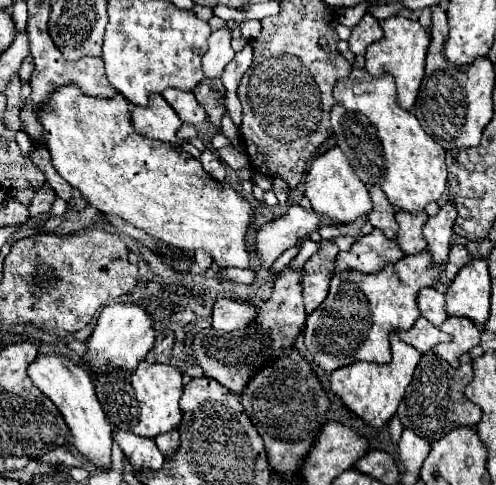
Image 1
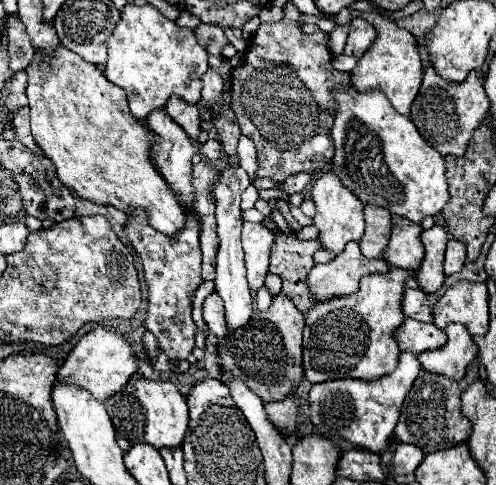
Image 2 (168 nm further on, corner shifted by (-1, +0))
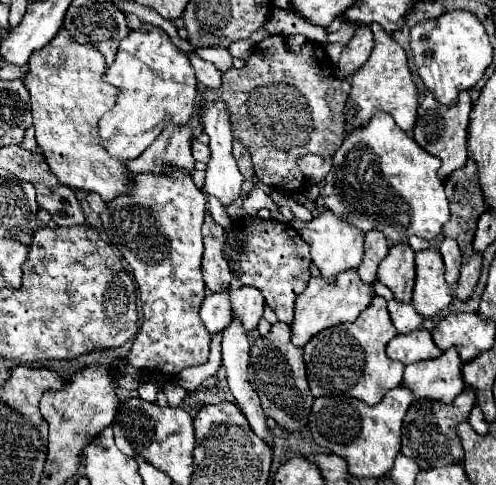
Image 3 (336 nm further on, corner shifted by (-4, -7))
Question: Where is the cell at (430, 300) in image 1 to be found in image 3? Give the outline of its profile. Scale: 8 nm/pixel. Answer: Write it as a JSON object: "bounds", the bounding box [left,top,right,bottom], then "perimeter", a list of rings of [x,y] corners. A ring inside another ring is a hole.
{"bounds":[388,301,422,333],"perimeter":[[[388,301],[388,313],[390,319],[396,327],[398,333],[410,333],[422,325],[422,317],[416,315],[416,309],[410,303],[398,303],[398,301]]]}

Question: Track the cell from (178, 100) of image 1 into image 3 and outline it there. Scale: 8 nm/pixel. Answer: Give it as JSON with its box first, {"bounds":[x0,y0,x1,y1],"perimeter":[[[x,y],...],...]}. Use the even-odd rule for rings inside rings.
{"bounds":[126,125,194,177],"perimeter":[[[168,125],[162,135],[138,157],[126,163],[130,177],[138,173],[164,173],[166,167],[182,169],[184,173],[192,173],[194,157],[190,151],[192,133],[188,127]]]}

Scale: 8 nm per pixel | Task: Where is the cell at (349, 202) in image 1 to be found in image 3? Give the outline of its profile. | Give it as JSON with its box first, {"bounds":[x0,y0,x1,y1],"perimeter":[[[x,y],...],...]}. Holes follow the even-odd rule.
{"bounds":[298,211,364,283],"perimeter":[[[322,211],[318,217],[314,217],[308,227],[300,229],[298,231],[300,237],[310,245],[310,257],[312,257],[312,263],[320,269],[320,277],[328,283],[332,283],[336,279],[338,273],[344,273],[348,269],[358,269],[360,263],[362,263],[362,255],[364,255],[364,235],[348,225],[344,219],[336,217],[332,211]]]}

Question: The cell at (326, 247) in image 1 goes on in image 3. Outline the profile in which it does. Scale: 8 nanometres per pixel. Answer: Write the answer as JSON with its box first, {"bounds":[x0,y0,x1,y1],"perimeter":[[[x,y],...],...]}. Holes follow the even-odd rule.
{"bounds":[224,215,310,325],"perimeter":[[[244,215],[234,219],[230,229],[234,233],[234,245],[230,245],[230,241],[226,239],[224,255],[230,263],[232,273],[240,277],[242,285],[256,287],[262,293],[266,305],[276,313],[278,321],[290,325],[294,319],[294,301],[306,289],[310,279],[308,243],[300,239],[298,231],[290,223],[280,223],[272,219]],[[234,249],[238,249],[240,253],[236,255]]]}

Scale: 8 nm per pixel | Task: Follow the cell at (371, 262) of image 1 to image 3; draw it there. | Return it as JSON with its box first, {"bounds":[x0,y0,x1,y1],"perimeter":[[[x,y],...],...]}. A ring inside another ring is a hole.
{"bounds":[290,271,374,347],"perimeter":[[[356,271],[340,273],[334,283],[324,283],[324,279],[312,277],[308,287],[304,289],[304,293],[300,293],[296,299],[294,321],[290,325],[292,343],[296,347],[304,347],[308,343],[308,339],[318,335],[320,331],[334,327],[338,323],[352,323],[364,311],[364,307],[368,307],[368,303],[372,301],[372,295],[374,295],[372,285],[360,281]]]}

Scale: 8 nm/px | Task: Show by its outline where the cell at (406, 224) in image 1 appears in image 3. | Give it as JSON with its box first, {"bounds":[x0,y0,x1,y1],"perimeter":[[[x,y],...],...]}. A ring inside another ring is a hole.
{"bounds":[378,243,414,303],"perimeter":[[[398,243],[390,247],[388,255],[378,267],[378,281],[384,283],[392,293],[394,299],[400,303],[410,303],[412,301],[412,289],[414,289],[414,251],[410,249],[408,243]]]}

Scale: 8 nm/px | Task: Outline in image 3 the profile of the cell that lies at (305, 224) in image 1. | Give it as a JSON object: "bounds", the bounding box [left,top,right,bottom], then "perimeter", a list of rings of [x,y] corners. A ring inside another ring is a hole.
{"bounds":[230,287,264,333],"perimeter":[[[240,287],[236,291],[230,291],[230,299],[232,315],[240,319],[246,333],[254,331],[264,313],[264,299],[260,291],[256,291],[254,287]]]}

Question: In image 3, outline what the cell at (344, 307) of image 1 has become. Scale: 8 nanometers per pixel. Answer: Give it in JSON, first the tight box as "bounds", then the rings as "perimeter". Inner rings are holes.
{"bounds":[304,297,404,405],"perimeter":[[[374,297],[368,309],[364,309],[354,323],[330,327],[312,337],[304,347],[306,375],[312,395],[348,395],[368,405],[380,403],[386,391],[400,385],[404,373],[404,365],[386,355],[386,345],[394,337],[396,329],[386,311],[386,299],[382,297]]]}

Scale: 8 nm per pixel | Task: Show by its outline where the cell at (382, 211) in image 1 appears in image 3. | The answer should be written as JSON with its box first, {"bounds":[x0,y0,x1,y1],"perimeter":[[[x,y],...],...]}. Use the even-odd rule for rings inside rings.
{"bounds":[358,231,388,283],"perimeter":[[[370,231],[368,235],[364,235],[364,259],[358,269],[358,275],[364,283],[376,281],[376,269],[386,255],[388,255],[388,241],[380,231]]]}

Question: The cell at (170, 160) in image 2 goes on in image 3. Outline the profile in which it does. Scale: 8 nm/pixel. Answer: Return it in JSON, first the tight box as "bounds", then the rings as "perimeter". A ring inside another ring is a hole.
{"bounds":[100,169,212,377],"perimeter":[[[172,169],[172,173],[168,171],[164,175],[154,175],[154,173],[136,175],[132,179],[130,191],[126,195],[108,201],[106,211],[100,213],[100,221],[108,239],[122,253],[128,267],[132,269],[142,301],[142,325],[134,345],[126,355],[128,363],[134,365],[136,369],[174,377],[186,367],[202,365],[208,361],[212,335],[208,333],[198,315],[206,291],[200,269],[204,251],[200,227],[204,222],[204,211],[206,211],[206,195],[194,185],[188,173]]]}

